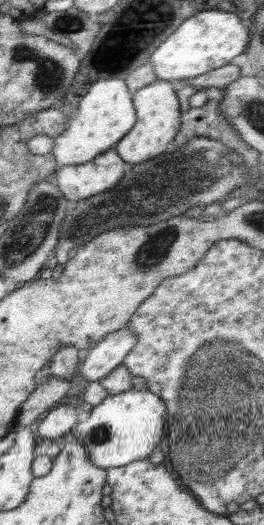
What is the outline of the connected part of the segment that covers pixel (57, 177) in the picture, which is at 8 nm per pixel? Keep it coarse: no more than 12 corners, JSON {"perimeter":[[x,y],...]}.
{"perimeter":[[113,148],[52,177],[69,202],[113,188],[128,164]]}

